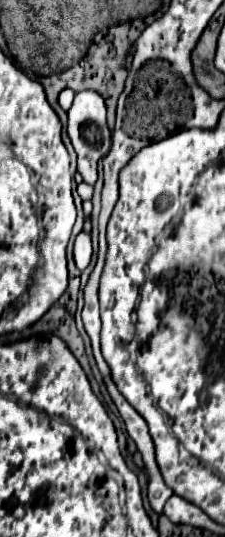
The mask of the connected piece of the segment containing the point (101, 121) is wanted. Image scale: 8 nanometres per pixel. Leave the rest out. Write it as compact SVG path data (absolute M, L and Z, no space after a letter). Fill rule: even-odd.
M92 89L76 93L74 103L68 111L68 137L78 153L78 171L84 177L84 183L94 185L98 179L98 173L96 173L98 159L104 157L110 149L110 131L106 127L106 105L100 93Z

